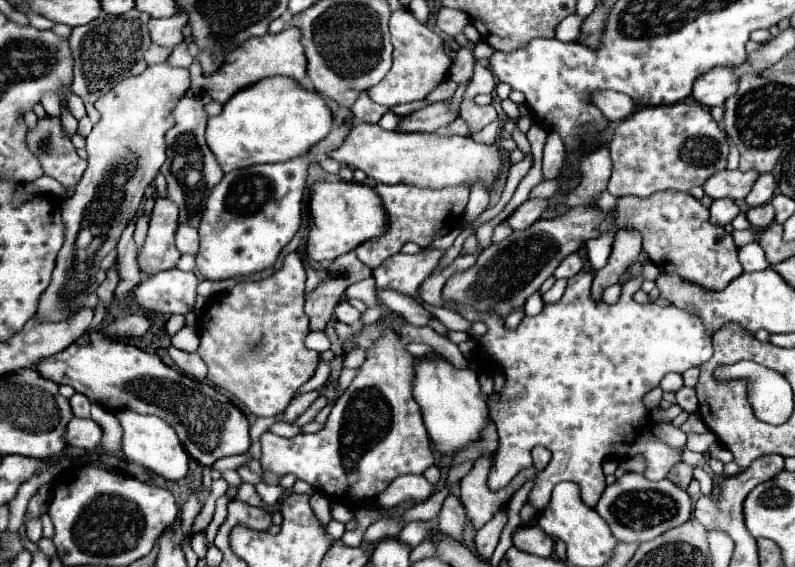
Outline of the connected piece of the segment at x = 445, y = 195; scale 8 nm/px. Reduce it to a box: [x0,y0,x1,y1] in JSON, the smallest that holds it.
[356,184,470,270]

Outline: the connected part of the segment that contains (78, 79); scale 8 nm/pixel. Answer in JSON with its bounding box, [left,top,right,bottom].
[70,8,150,122]

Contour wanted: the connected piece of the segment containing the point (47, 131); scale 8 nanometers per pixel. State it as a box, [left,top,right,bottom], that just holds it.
[28,120,86,188]

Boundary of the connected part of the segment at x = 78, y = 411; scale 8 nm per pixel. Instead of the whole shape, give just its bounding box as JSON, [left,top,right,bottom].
[70,394,90,418]

